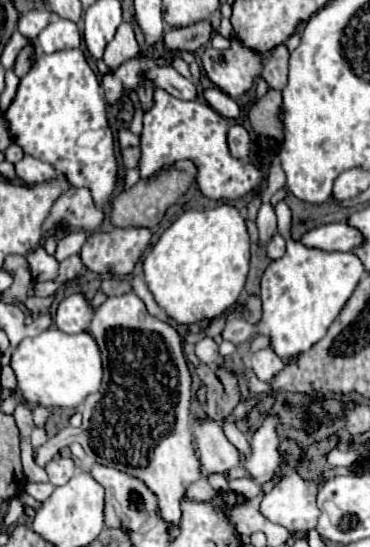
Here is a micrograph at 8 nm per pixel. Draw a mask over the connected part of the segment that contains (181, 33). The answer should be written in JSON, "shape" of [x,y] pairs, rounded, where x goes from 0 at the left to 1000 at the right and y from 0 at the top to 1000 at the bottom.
{"shape":[[[546,37],[497,51],[465,51],[459,59],[449,59],[443,66],[443,84],[459,95],[530,95],[535,88],[546,88],[573,66],[573,44],[568,37]]]}

